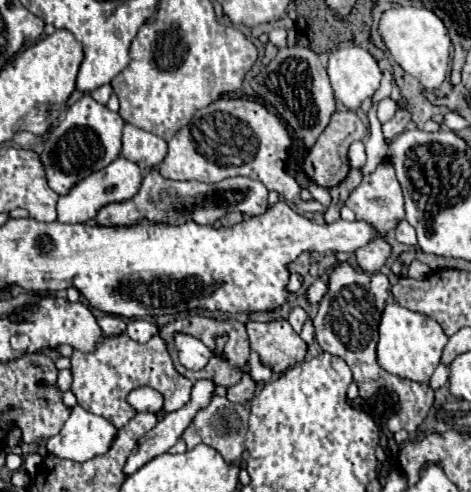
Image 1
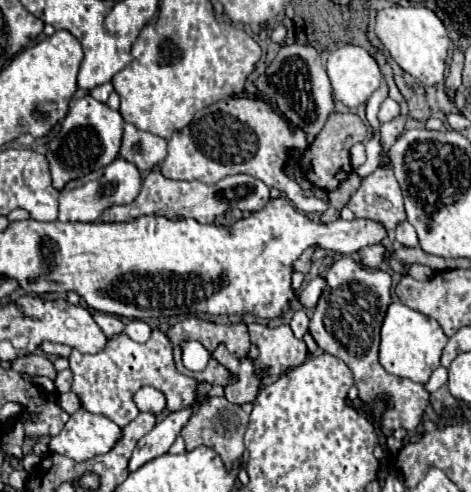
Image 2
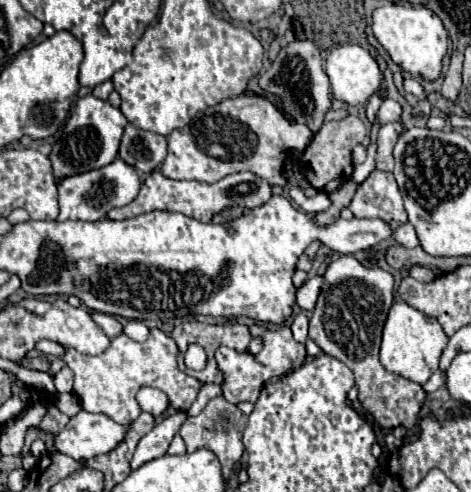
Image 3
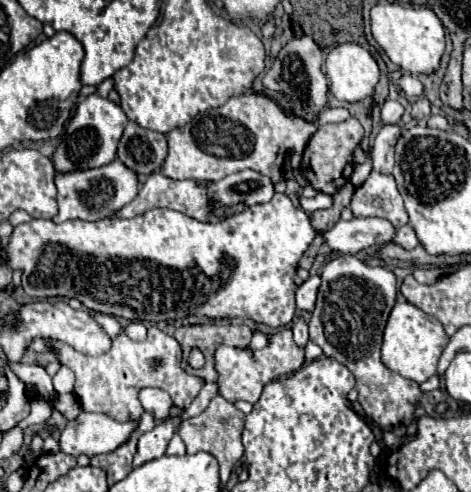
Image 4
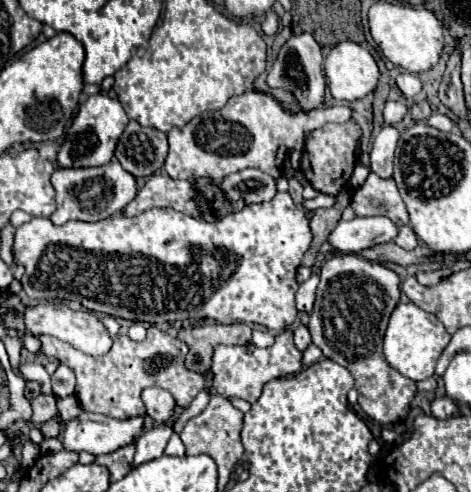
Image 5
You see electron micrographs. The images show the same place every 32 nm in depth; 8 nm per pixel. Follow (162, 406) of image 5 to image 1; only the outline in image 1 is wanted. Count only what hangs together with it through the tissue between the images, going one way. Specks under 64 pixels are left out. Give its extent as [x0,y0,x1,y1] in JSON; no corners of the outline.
[126,386,164,412]

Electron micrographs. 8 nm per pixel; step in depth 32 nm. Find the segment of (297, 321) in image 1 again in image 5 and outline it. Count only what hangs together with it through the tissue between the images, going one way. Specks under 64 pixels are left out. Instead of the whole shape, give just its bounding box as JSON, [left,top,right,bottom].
[294,324,312,350]

